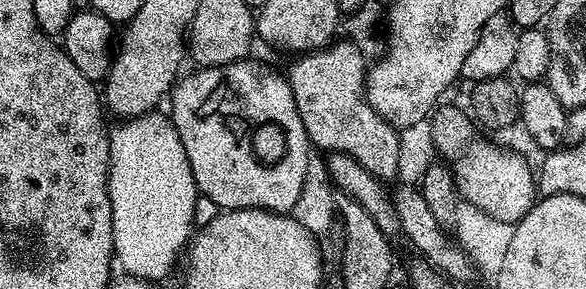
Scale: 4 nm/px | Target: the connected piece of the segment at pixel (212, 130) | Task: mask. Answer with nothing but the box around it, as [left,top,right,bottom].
[168,58,312,213]

